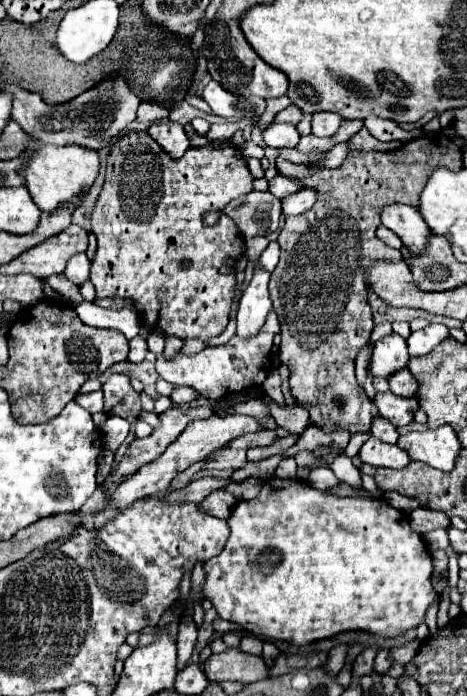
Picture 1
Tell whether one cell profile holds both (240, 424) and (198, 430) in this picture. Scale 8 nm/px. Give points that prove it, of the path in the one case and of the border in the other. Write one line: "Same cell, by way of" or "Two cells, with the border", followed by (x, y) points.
Same cell, by way of (219, 427)

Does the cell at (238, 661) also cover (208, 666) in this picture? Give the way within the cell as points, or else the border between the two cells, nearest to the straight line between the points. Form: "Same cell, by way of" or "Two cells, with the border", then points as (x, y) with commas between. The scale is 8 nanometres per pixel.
Same cell, by way of (223, 664)

